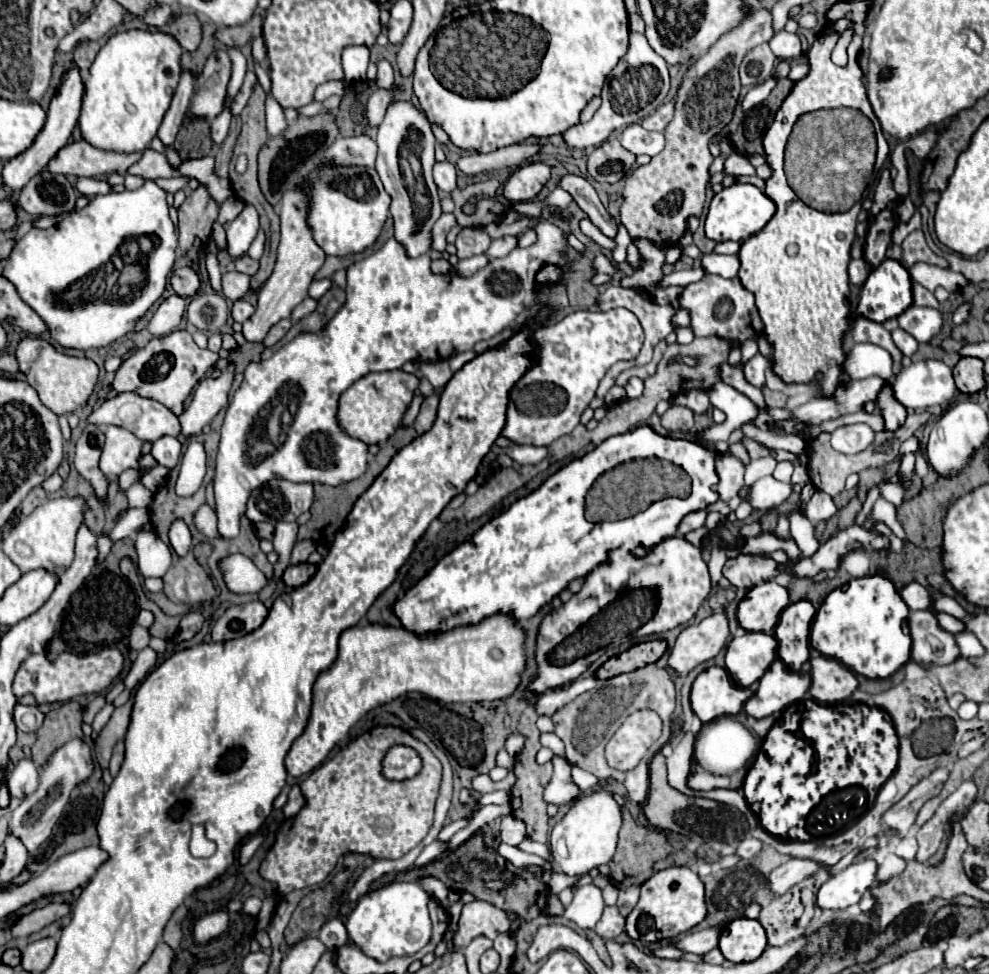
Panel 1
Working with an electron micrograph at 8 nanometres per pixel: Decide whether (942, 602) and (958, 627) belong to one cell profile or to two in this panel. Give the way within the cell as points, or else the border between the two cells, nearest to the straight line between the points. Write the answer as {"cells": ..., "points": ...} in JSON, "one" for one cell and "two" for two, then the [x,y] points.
{"cells":"two","points":[[935,612],[947,613],[962,620]]}

